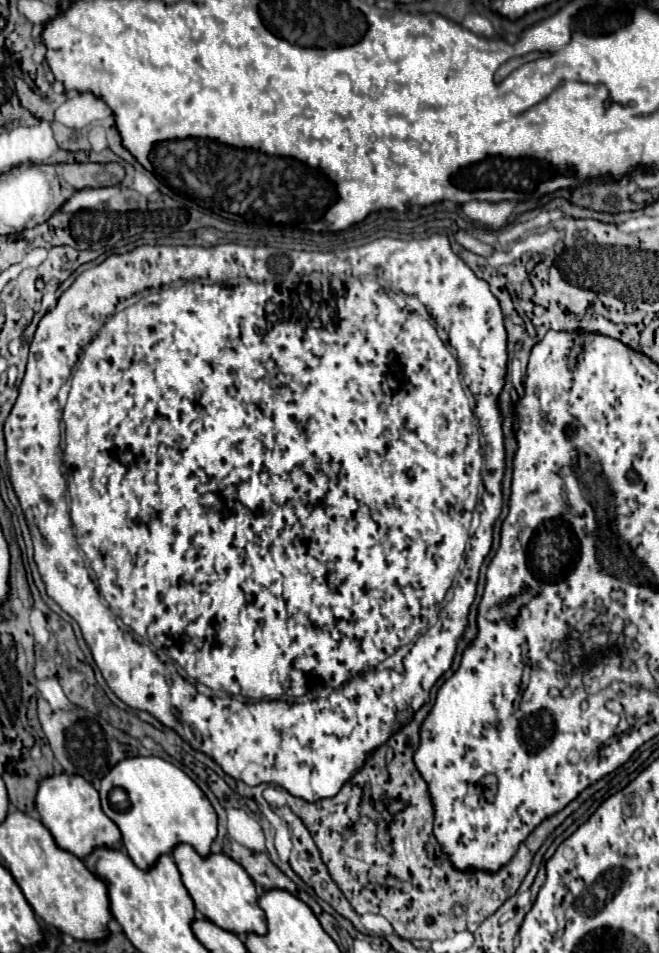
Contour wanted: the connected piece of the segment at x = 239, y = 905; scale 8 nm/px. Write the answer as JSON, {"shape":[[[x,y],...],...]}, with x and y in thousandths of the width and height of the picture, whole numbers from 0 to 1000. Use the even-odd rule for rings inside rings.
{"shape":[[[270,887],[261,899],[273,912],[276,924],[288,941],[294,943],[297,956],[307,962],[313,962],[325,971],[358,981],[376,981],[376,979],[401,981],[404,979],[404,962],[392,950],[388,929],[379,922],[379,918],[367,912],[367,908],[361,908],[340,895],[322,895],[316,899],[303,899],[291,887]]]}

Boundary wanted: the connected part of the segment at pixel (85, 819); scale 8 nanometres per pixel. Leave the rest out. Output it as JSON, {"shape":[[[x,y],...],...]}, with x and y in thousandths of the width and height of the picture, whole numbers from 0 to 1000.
{"shape":[[[82,813],[61,822],[55,834],[55,849],[61,853],[61,861],[79,874],[85,887],[121,901],[134,899],[146,889],[182,891],[182,870],[152,853],[152,836],[149,830],[118,813]]]}

